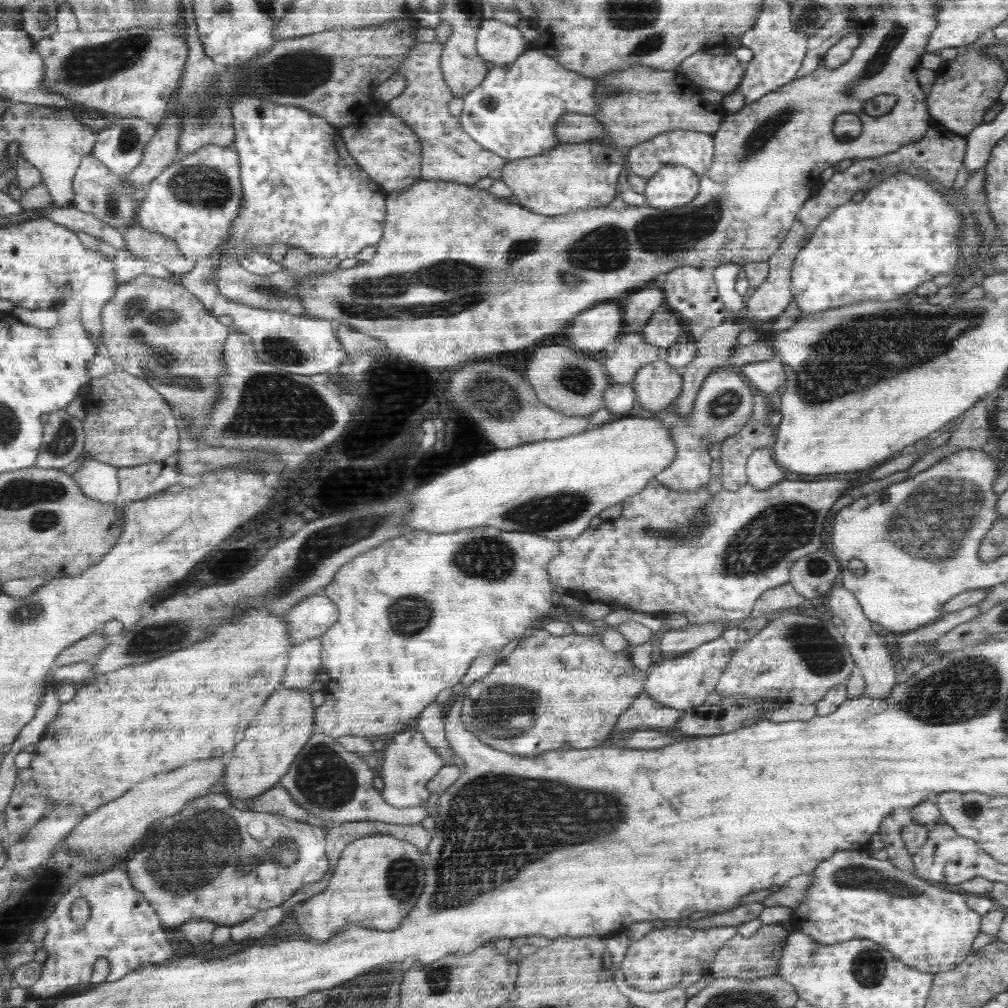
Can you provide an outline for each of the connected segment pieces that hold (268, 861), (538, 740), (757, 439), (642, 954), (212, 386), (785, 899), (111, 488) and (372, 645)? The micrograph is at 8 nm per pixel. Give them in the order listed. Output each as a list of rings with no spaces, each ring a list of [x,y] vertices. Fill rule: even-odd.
[[[211,794],[196,798],[182,813],[162,820],[140,854],[128,862],[126,870],[131,874],[133,885],[144,891],[152,906],[156,906],[168,929],[178,928],[196,918],[233,927],[244,920],[250,920],[260,910],[280,906],[302,886],[317,883],[329,869],[328,857],[324,854],[324,840],[324,830],[316,828],[315,823],[300,822],[278,814],[246,811],[237,807],[230,796]],[[250,834],[258,834],[262,838],[256,840]]]
[[[534,628],[532,633],[526,636],[522,643],[518,643],[514,651],[498,661],[498,664],[487,677],[475,682],[475,684],[470,685],[465,690],[462,717],[467,729],[472,731],[472,734],[475,734],[476,738],[479,738],[483,743],[487,743],[488,746],[495,747],[496,750],[528,757],[538,756],[550,750],[558,750],[566,747],[569,750],[573,750],[602,746],[607,738],[611,738],[613,726],[616,724],[620,714],[634,702],[636,695],[640,694],[640,691],[643,690],[643,684],[647,680],[648,671],[637,669],[632,662],[630,653],[626,650],[618,652],[608,650],[602,639],[604,631],[597,628],[596,630],[598,633],[594,636],[578,635],[575,632],[568,635],[555,636],[543,628]]]
[[[758,390],[756,391],[756,394],[754,394],[754,410],[750,415],[750,420],[746,421],[746,424],[744,424],[740,432],[736,432],[732,438],[726,438],[726,440],[720,444],[720,466],[722,466],[720,479],[721,485],[726,490],[736,491],[743,484],[747,483],[747,472],[745,468],[747,460],[753,452],[756,452],[759,448],[774,448],[774,443],[776,443],[775,429],[770,426],[769,423],[770,415],[774,410],[772,410],[772,404],[768,404],[764,396],[768,395]],[[768,406],[770,406],[770,408],[768,408]]]
[[[683,922],[675,928],[653,929],[639,940],[631,941],[619,968],[623,980],[642,992],[660,992],[675,986],[684,990],[711,973],[716,953],[738,932],[736,926],[694,930]]]
[[[140,275],[121,284],[116,297],[104,307],[103,320],[105,351],[116,365],[134,376],[145,378],[168,400],[180,420],[185,419],[191,430],[202,433],[211,423],[211,414],[220,400],[223,389],[220,377],[226,372],[224,355],[231,329],[212,315],[202,299],[185,285],[152,275]]]
[[[811,874],[800,875],[791,878],[790,881],[780,886],[777,892],[772,892],[762,904],[764,907],[771,908],[776,906],[796,909],[805,900],[806,891],[810,888],[815,878]]]
[[[91,455],[91,458],[86,459],[72,475],[86,496],[108,504],[117,503],[121,495],[119,467],[93,458]]]
[[[480,526],[452,532],[431,532],[428,530],[412,530],[403,536],[384,541],[382,545],[375,546],[367,553],[359,554],[347,562],[335,573],[335,578],[330,585],[321,589],[321,593],[332,600],[338,607],[338,620],[320,637],[322,646],[321,666],[325,676],[325,701],[316,711],[315,734],[325,734],[334,740],[340,736],[361,736],[375,739],[381,734],[390,734],[397,727],[403,726],[426,709],[428,704],[434,703],[436,696],[446,688],[456,687],[460,678],[467,674],[466,670],[474,663],[475,658],[494,654],[504,648],[512,640],[530,628],[534,622],[538,623],[540,616],[544,616],[552,602],[552,586],[550,586],[550,562],[558,556],[561,548],[558,541],[547,536],[532,534],[530,532],[502,532],[498,528]]]

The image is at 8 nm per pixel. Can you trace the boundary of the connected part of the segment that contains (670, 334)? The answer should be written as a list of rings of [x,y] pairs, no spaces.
[[[673,310],[655,312],[640,332],[644,340],[660,348],[668,348],[683,334],[683,320]]]

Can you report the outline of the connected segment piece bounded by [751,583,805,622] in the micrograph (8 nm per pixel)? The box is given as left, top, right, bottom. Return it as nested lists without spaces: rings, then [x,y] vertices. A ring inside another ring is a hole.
[[[789,583],[781,585],[762,594],[751,615],[754,616],[754,622],[761,622],[765,617],[773,617],[779,612],[796,610],[804,599]]]

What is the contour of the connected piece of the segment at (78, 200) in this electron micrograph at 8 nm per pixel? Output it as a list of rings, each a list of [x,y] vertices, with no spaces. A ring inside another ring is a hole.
[[[96,153],[89,154],[81,164],[75,176],[74,188],[76,196],[73,206],[88,212],[123,234],[126,230],[137,226],[137,210],[139,210],[145,190],[135,189],[127,185],[127,173],[115,173],[107,164],[98,158]]]

